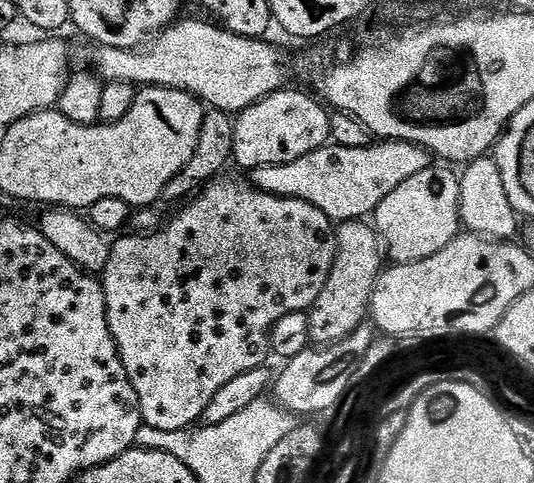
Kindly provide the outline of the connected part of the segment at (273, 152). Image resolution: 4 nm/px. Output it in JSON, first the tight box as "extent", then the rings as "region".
{"extent":[233,88,331,172],"region":[[[283,88],[269,94],[234,118],[233,161],[239,162],[247,172],[300,160],[300,156],[308,156],[308,152],[316,152],[331,141],[331,111],[317,97],[309,98],[290,89]]]}

